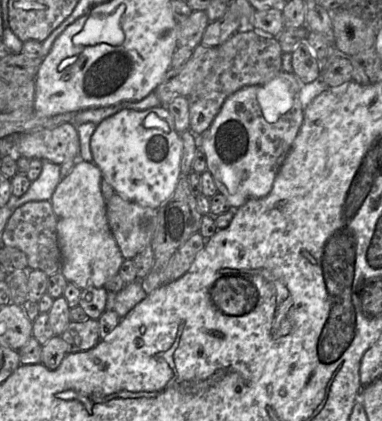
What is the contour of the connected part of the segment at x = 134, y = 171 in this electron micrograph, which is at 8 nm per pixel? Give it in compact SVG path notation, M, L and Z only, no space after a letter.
M167 106L141 111L125 108L105 118L92 134L90 148L103 179L127 201L159 209L177 186L183 143Z

